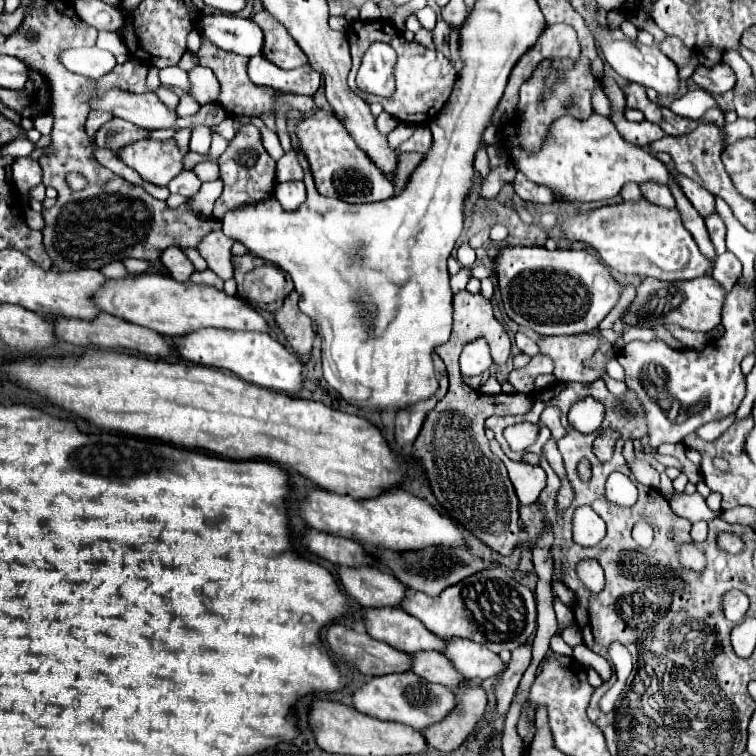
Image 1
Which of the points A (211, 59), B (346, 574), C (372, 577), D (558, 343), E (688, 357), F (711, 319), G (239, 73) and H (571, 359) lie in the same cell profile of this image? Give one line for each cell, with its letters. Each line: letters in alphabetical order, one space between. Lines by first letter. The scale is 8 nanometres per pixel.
A G
B C
D H
E
F

